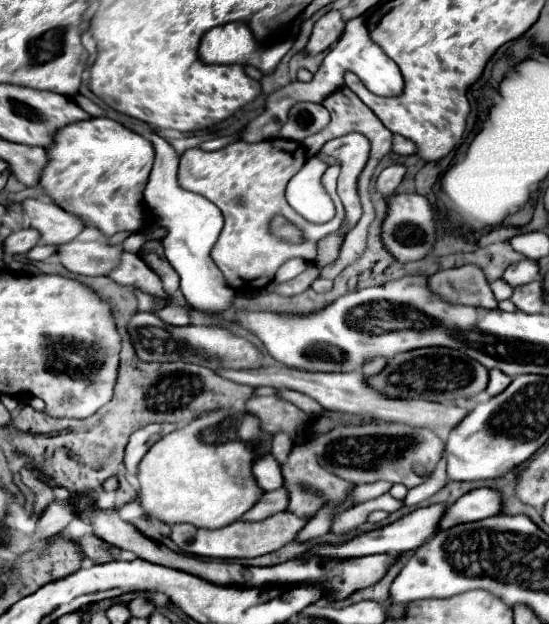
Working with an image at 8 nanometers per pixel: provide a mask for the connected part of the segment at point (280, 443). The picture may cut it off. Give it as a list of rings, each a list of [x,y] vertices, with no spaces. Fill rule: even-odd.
[[[283,431],[275,433],[272,440],[272,454],[274,458],[276,460],[285,458],[293,445],[294,443],[287,433],[284,433]]]

